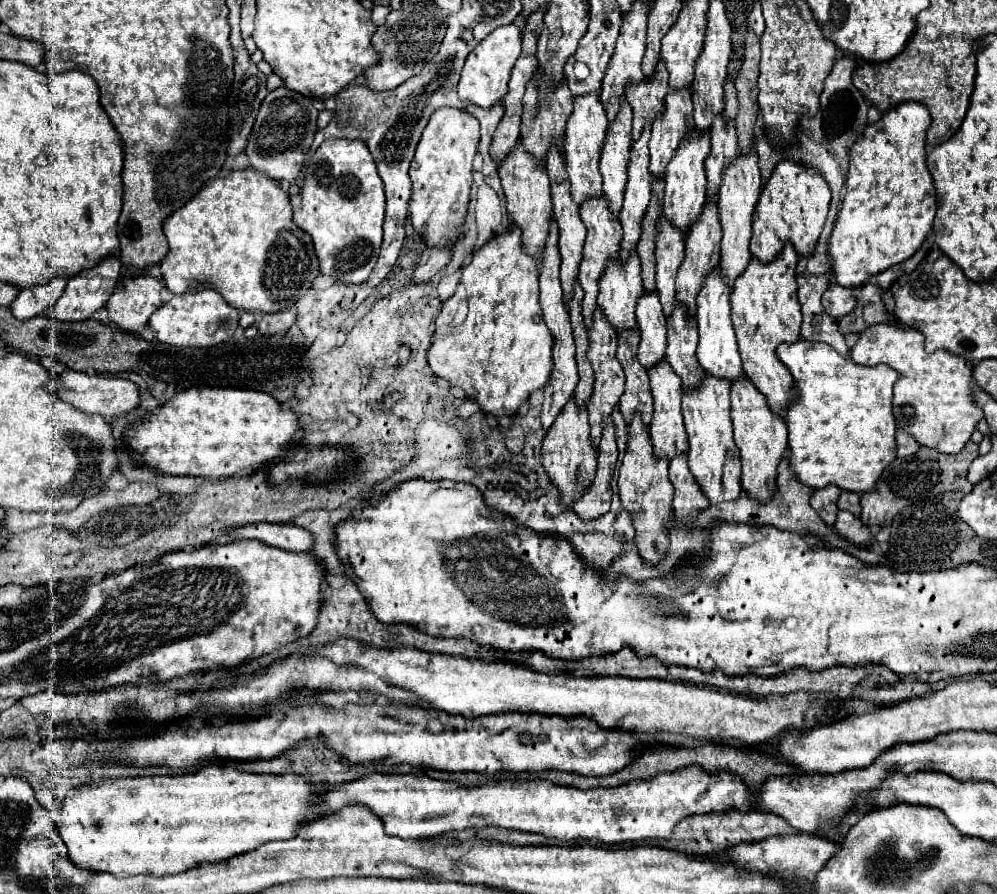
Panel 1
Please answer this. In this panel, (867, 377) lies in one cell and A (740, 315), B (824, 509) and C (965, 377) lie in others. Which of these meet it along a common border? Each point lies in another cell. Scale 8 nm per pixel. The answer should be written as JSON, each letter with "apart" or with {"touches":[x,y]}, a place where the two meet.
{"A":{"touches":[789,371]},"B":{"touches":[830,484]},"C":{"touches":[893,386]}}

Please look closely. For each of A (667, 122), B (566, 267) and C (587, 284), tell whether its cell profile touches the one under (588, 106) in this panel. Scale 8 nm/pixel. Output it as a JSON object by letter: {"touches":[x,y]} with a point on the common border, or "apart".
{"A":"apart","B":{"touches":[569,182]},"C":{"touches":[590,198]}}

